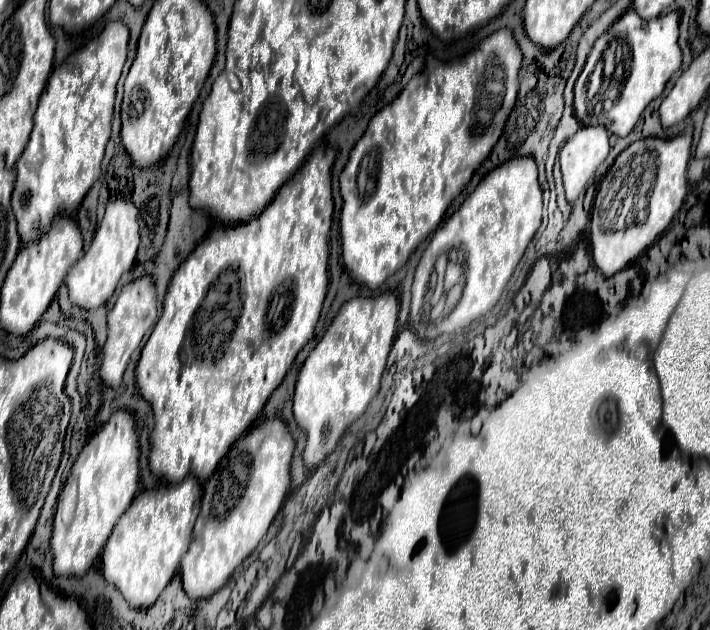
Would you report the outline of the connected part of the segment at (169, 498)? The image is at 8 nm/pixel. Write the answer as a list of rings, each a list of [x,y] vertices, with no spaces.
[[[187,476],[175,486],[159,486],[141,492],[115,524],[101,556],[103,576],[123,594],[123,598],[131,606],[149,608],[175,576],[179,560],[185,554],[191,540],[191,530],[201,508],[199,502],[201,484],[199,480],[195,480],[193,490],[193,476]]]

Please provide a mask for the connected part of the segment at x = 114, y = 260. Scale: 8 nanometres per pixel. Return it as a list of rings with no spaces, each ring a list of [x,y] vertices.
[[[131,200],[109,202],[105,208],[105,216],[99,228],[95,230],[91,248],[71,266],[65,278],[69,300],[89,310],[103,306],[109,300],[109,296],[115,292],[121,276],[133,268],[137,258],[137,246],[139,246],[137,208],[131,204]]]

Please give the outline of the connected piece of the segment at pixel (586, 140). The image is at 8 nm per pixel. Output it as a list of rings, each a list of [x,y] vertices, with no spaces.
[[[583,126],[559,150],[561,174],[567,202],[575,202],[599,164],[609,154],[609,130],[603,126]]]

